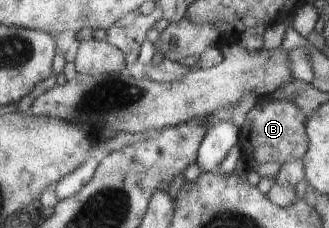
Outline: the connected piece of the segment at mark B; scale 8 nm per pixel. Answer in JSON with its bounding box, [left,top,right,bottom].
[238,97,309,164]

